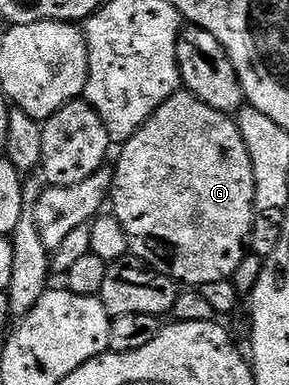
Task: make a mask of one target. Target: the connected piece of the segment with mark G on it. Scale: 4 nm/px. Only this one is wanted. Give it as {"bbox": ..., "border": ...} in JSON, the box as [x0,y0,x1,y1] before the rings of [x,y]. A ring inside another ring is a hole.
{"bbox":[109,92,255,288],"border":[[[180,92],[169,96],[157,112],[144,126],[136,132],[128,142],[122,143],[119,159],[113,162],[113,173],[111,175],[111,192],[109,195],[109,206],[116,220],[125,228],[125,236],[130,253],[140,258],[142,262],[149,263],[157,272],[174,278],[176,283],[187,288],[207,288],[214,282],[223,282],[234,279],[237,272],[237,264],[241,264],[243,255],[248,253],[251,241],[251,231],[255,225],[255,177],[253,176],[253,164],[249,152],[245,148],[245,140],[239,131],[238,121],[232,115],[217,112],[217,108],[209,108],[197,96]]]}

